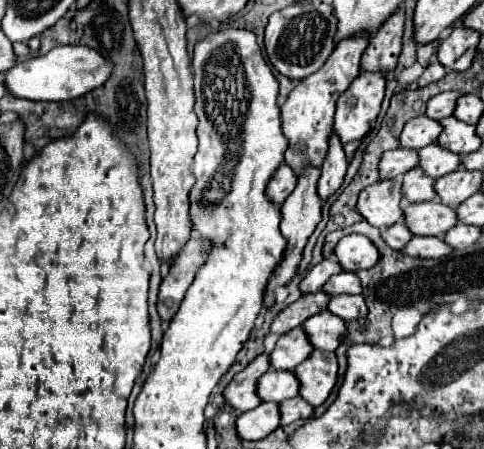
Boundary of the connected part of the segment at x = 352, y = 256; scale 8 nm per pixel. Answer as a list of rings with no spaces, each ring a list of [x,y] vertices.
[[[349,234],[339,240],[335,246],[335,256],[343,270],[357,272],[361,268],[373,268],[379,260],[379,250],[363,234]]]

